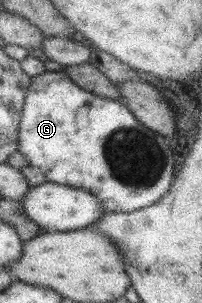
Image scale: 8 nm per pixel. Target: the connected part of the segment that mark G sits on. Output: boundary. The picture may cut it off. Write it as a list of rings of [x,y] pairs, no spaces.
[[[43,71],[31,78],[17,125],[17,150],[30,166],[38,168],[46,182],[84,189],[100,202],[103,213],[131,211],[152,206],[169,191],[174,159],[163,135],[148,129],[119,100],[80,89],[63,71]]]

